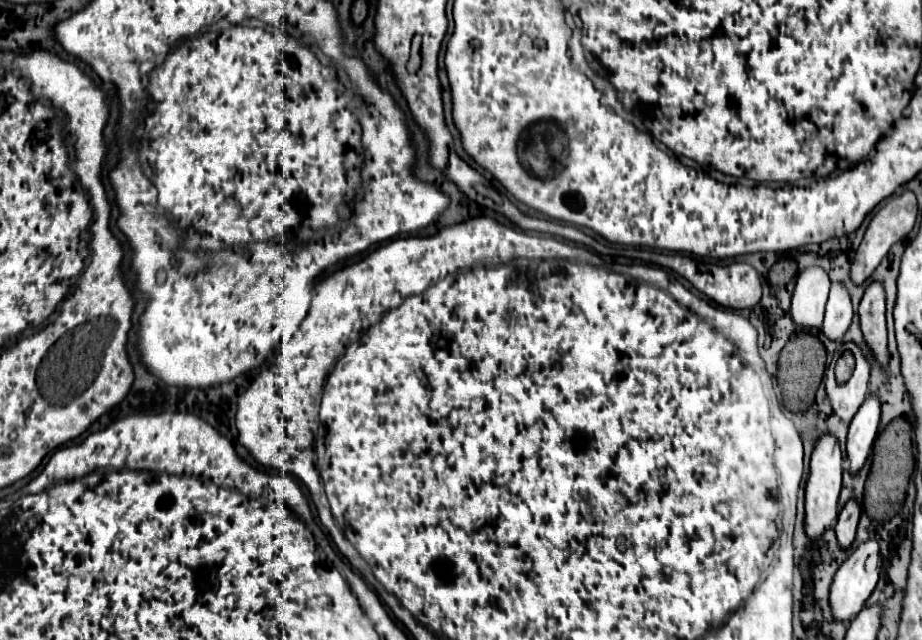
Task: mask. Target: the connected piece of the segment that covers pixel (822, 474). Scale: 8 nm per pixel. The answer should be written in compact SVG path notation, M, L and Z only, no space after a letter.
M823 435L811 455L811 473L805 487L805 533L811 541L817 541L837 519L837 499L841 491L841 449L833 435Z

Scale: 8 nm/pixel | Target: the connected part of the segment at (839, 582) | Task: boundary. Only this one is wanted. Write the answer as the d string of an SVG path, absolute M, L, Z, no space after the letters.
M867 541L857 547L857 551L837 569L829 593L829 605L833 611L835 621L851 621L853 615L857 615L863 607L867 597L873 593L877 579L879 579L879 569L881 569L881 555L879 555L879 543L877 541Z

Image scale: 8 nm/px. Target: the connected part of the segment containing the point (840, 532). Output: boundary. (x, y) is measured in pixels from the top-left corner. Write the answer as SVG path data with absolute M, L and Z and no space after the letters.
M849 501L841 509L839 521L835 525L835 533L837 533L837 541L839 541L841 549L849 549L851 543L855 541L855 531L857 531L859 515L861 515L861 507L855 501Z

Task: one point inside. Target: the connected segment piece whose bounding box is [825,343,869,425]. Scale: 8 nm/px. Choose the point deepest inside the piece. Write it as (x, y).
(846, 399)

